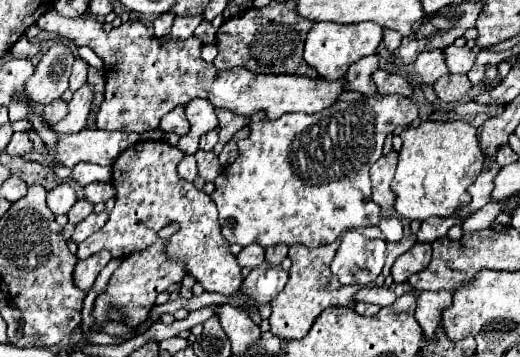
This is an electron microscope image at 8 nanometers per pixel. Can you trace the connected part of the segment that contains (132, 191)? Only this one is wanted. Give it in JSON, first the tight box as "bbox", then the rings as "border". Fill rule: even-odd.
{"bbox":[78,141,242,297],"border":[[[138,141],[112,165],[112,183],[116,189],[116,205],[110,213],[108,223],[100,233],[94,233],[78,245],[78,259],[88,259],[100,249],[108,249],[114,259],[124,259],[128,253],[146,249],[156,239],[158,231],[166,223],[178,223],[180,231],[170,239],[168,255],[186,263],[188,273],[204,285],[206,291],[222,293],[226,297],[236,295],[242,287],[242,273],[236,257],[230,253],[228,241],[220,233],[218,213],[212,199],[198,189],[194,183],[184,181],[176,173],[176,165],[184,157],[178,147],[164,141]],[[150,189],[160,189],[150,201]]]}

